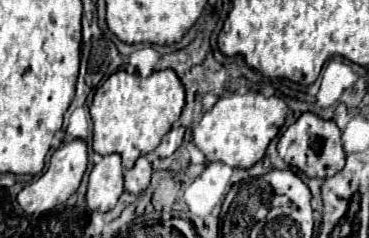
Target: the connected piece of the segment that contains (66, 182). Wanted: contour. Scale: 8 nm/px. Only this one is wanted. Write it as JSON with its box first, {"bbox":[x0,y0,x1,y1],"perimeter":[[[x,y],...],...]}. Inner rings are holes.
{"bbox":[18,140,88,214],"perimeter":[[[72,140],[64,146],[60,146],[52,158],[50,158],[50,166],[48,170],[36,180],[32,182],[30,186],[22,188],[22,192],[18,194],[18,204],[24,212],[28,214],[34,214],[34,212],[46,212],[62,202],[66,202],[80,186],[80,180],[86,172],[86,166],[88,166],[88,150],[86,150],[86,142],[84,140]]]}

